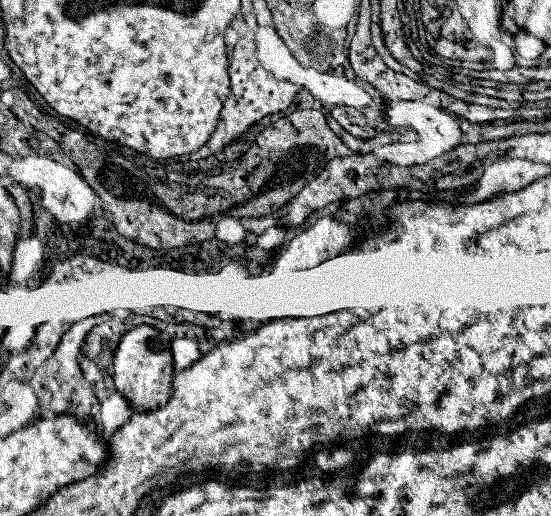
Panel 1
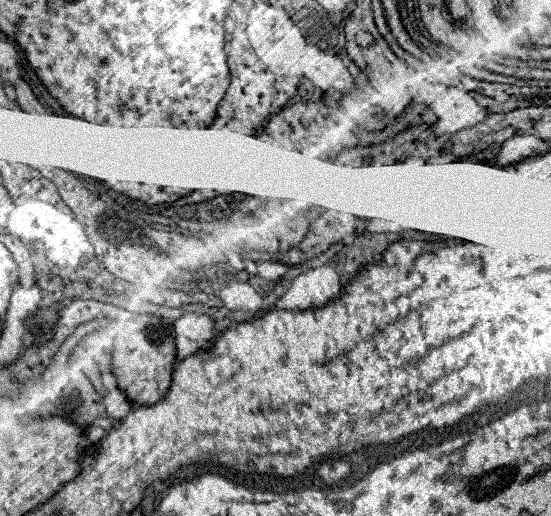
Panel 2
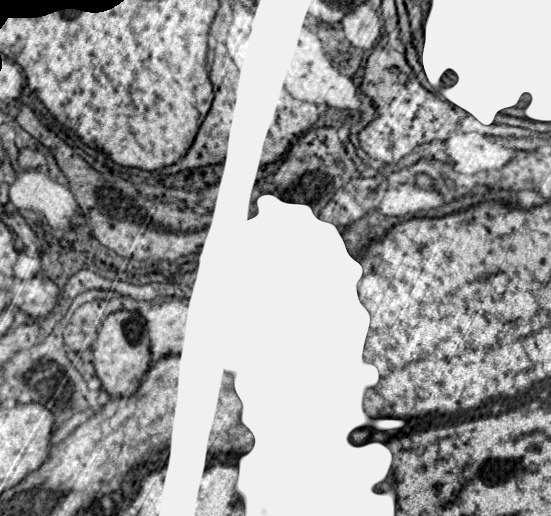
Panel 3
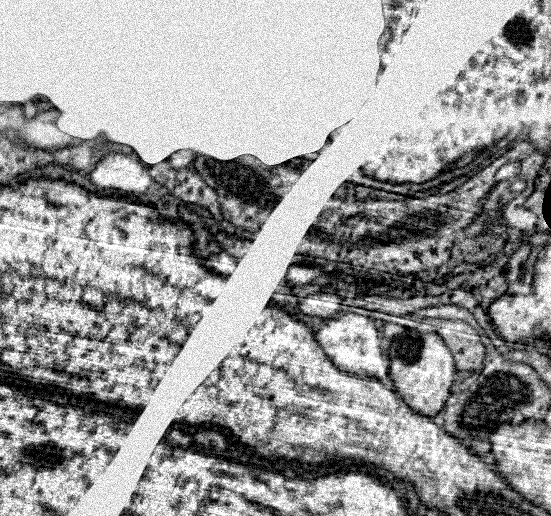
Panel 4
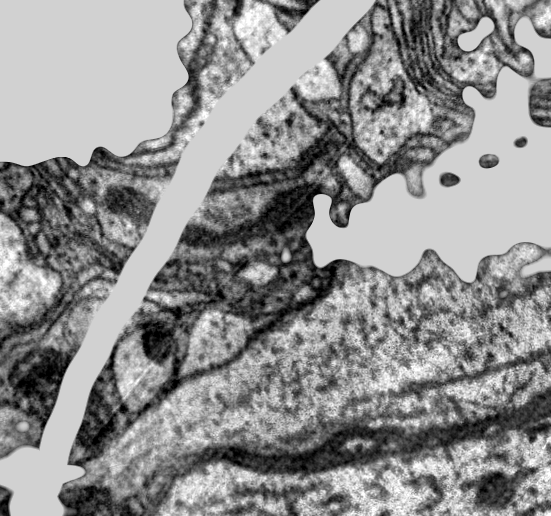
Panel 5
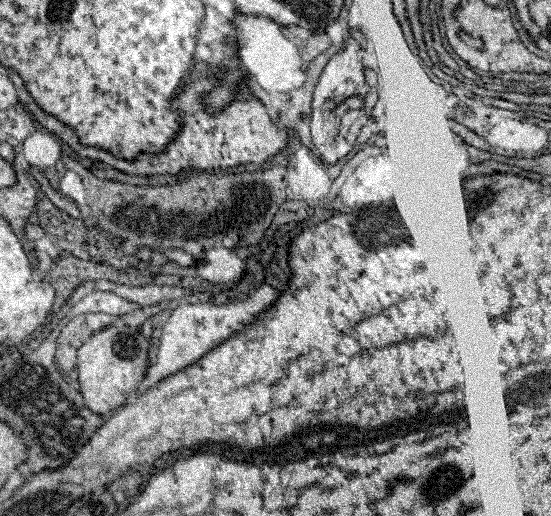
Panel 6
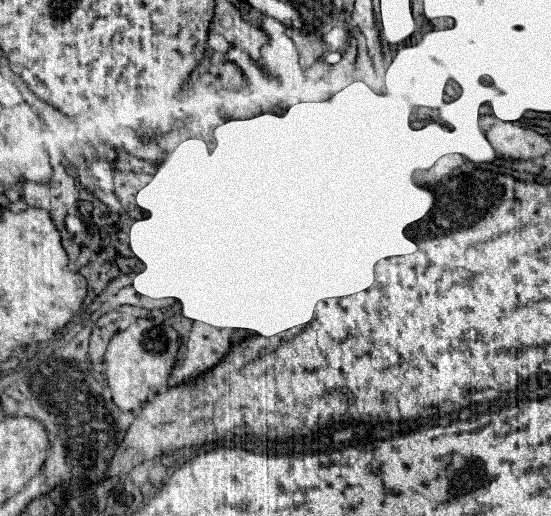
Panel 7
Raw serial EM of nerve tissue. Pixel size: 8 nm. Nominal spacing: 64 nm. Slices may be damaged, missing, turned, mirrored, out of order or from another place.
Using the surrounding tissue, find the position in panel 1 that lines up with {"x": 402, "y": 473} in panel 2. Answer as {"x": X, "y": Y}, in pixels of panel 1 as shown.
{"x": 403, "y": 471}

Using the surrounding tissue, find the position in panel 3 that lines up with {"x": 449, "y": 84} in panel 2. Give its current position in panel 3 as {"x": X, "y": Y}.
{"x": 460, "y": 128}

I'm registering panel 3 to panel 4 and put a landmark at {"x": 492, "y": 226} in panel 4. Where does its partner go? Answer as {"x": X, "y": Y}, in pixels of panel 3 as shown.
{"x": 58, "y": 204}

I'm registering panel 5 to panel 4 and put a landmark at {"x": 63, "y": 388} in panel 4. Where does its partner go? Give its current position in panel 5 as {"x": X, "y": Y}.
{"x": 488, "y": 414}

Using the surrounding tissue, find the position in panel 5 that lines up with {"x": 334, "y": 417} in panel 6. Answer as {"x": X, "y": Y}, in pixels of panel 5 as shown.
{"x": 372, "y": 424}

